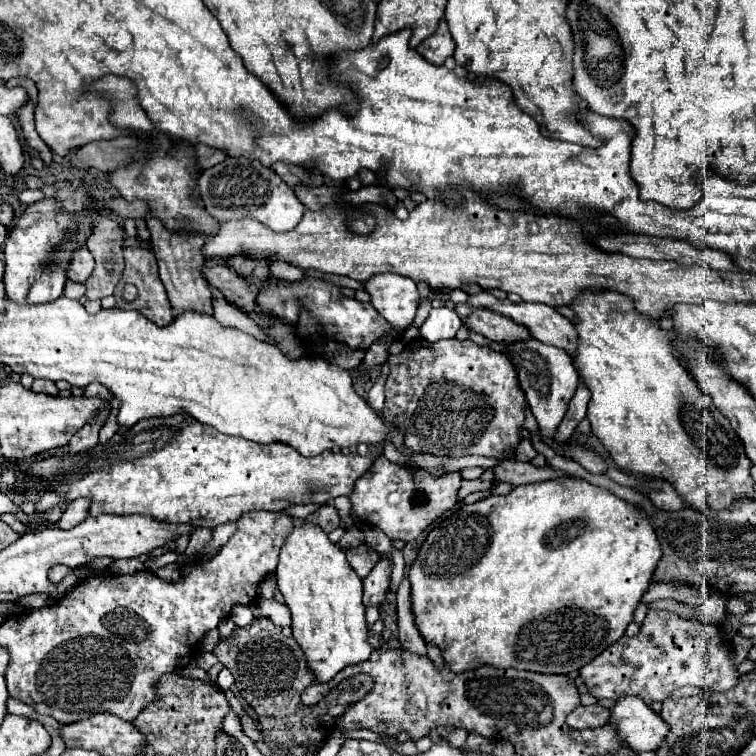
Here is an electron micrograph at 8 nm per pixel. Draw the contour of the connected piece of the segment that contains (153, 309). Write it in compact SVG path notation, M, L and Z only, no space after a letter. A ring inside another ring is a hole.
M138 246L126 248L124 262L126 268L122 272L122 280L114 290L114 308L134 308L142 312L148 320L154 320L154 324L170 324L172 308L158 278L158 264L154 252ZM126 284L134 284L138 288L138 298L130 304L122 300L122 290Z

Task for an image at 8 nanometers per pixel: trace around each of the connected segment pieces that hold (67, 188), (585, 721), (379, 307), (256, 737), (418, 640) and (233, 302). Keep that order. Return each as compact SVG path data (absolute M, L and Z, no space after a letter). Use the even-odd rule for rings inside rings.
M56 182L54 186L60 198L58 200L46 198L42 202L30 204L28 210L16 220L4 244L4 264L6 264L4 286L6 286L6 296L14 300L16 304L36 304L36 302L42 304L42 302L50 302L62 296L64 284L66 284L66 268L70 264L70 258L76 248L86 244L86 238L90 236L90 230L92 230L88 208L94 206L98 212L102 212L98 204L88 196L86 188L76 188L74 184L68 184L68 182Z
M600 704L594 706L578 706L574 712L568 714L566 722L570 728L582 730L582 728L598 728L604 726L610 720L610 710L602 708Z
M378 274L364 282L364 290L370 294L370 302L386 322L398 330L406 330L420 304L418 288L412 280L398 274Z
M244 712L240 721L246 736L248 736L253 742L259 742L262 740L260 730L257 728L255 721L247 714L247 712Z
M406 578L398 584L396 596L398 596L398 632L400 632L400 644L408 652L426 656L426 644L424 644L416 624L414 624L414 614L410 610L412 608L410 606L410 582Z
M222 258L222 260L206 260L204 266L202 266L202 276L208 280L210 286L216 286L216 288L222 292L222 296L226 298L226 302L228 302L230 306L236 306L236 308L240 308L240 310L244 310L244 312L260 312L260 314L264 314L264 312L258 308L258 304L256 304L256 296L258 296L258 292L262 290L262 284L266 284L266 282L246 284L246 282L226 264L226 258Z

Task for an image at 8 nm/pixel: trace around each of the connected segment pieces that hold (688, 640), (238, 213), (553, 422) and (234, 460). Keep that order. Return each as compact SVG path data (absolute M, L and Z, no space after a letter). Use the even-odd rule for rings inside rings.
M650 610L646 614L646 620L640 626L640 632L634 638L622 636L616 644L606 648L598 658L594 658L590 664L586 664L580 670L580 676L584 678L584 684L590 688L590 694L594 698L622 698L622 696L640 696L646 704L652 702L664 702L670 698L670 694L676 688L682 686L698 686L698 688L710 688L710 690L730 690L738 684L738 670L732 666L732 650L730 646L722 644L720 640L720 628L718 626L706 626L698 620L682 620L676 614L668 610Z
M228 158L214 168L208 168L200 174L198 180L200 196L204 208L218 222L228 222L236 218L254 218L274 232L288 232L302 220L306 208L294 196L292 188L270 168L262 166L258 160L246 158Z
M534 338L526 340L526 342L506 344L506 350L508 350L510 362L518 370L518 380L524 388L526 400L532 408L532 414L538 420L538 428L540 428L542 438L554 440L558 424L562 422L562 418L566 414L566 408L568 408L568 402L574 396L574 392L578 388L578 380L580 380L572 358L566 356L564 350L560 350L556 346L542 344Z
M174 414L174 416L162 416L162 418L150 418L150 420L142 420L138 422L136 426L132 426L126 434L114 434L106 444L98 444L94 446L94 450L90 448L88 452L82 452L82 454L70 454L66 452L64 456L52 456L52 458L46 458L46 460L36 460L32 462L26 470L24 470L24 478L22 480L16 480L14 486L8 486L6 490L14 490L14 492L56 492L62 496L62 502L50 510L44 512L44 518L46 522L50 524L56 524L62 516L62 512L66 510L66 506L78 498L88 498L90 500L90 508L88 508L88 514L92 518L100 516L100 514L150 514L158 520L166 520L166 522L172 522L172 524L196 524L198 528L216 528L218 524L224 524L224 522L234 522L238 520L242 514L246 512L252 512L252 510L284 510L288 506L294 506L294 504L328 504L332 502L334 498L338 496L350 496L352 488L354 488L354 482L372 466L372 454L368 454L366 458L358 456L358 454L334 454L334 452L322 452L320 456L314 456L314 458L304 458L302 454L298 454L292 446L288 444L256 444L252 440L246 440L246 438L238 438L238 436L226 436L226 434L220 434L216 428L212 426L206 426L206 424L200 424L198 420L194 420L192 416L188 414Z

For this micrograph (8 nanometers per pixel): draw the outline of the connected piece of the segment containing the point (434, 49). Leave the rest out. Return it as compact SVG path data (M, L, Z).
M440 20L438 30L432 36L428 36L416 50L428 62L432 62L432 64L444 64L444 60L448 56L452 56L452 52L454 52L454 40L452 40L452 36L448 32L446 20Z

